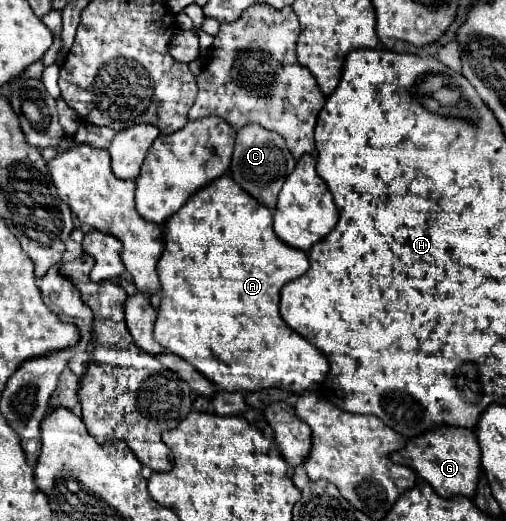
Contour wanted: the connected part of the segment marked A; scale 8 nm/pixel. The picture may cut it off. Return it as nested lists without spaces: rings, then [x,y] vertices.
[[[222,176],[218,180],[214,180],[212,184],[208,184],[206,188],[198,190],[188,204],[184,204],[176,216],[168,218],[168,222],[164,224],[164,232],[166,232],[166,250],[158,262],[158,276],[160,276],[160,284],[162,284],[162,304],[158,310],[158,320],[156,320],[156,328],[154,328],[154,338],[160,346],[164,346],[166,350],[174,352],[176,356],[184,358],[186,362],[190,362],[200,374],[204,374],[210,382],[214,382],[216,386],[228,390],[228,392],[258,392],[262,388],[282,388],[288,390],[292,394],[302,394],[302,392],[310,392],[310,390],[318,390],[320,384],[324,382],[330,366],[328,366],[328,358],[324,356],[324,352],[320,352],[316,346],[312,346],[308,340],[304,340],[300,334],[296,334],[294,330],[290,330],[286,326],[286,322],[282,320],[280,312],[278,312],[278,302],[280,302],[280,288],[288,282],[288,280],[296,280],[300,278],[306,270],[308,270],[308,256],[284,242],[280,242],[280,238],[274,236],[272,230],[272,212],[266,206],[260,206],[256,202],[256,198],[252,198],[250,194],[244,194],[244,190],[240,190],[240,186],[236,186],[236,182],[232,182],[230,176]]]

